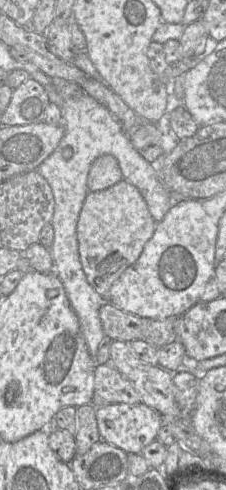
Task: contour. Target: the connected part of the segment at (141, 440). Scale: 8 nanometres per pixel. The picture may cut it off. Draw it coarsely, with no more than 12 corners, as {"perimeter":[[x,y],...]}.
{"perimeter":[[143,403],[96,407],[101,440],[140,454],[162,427]]}

